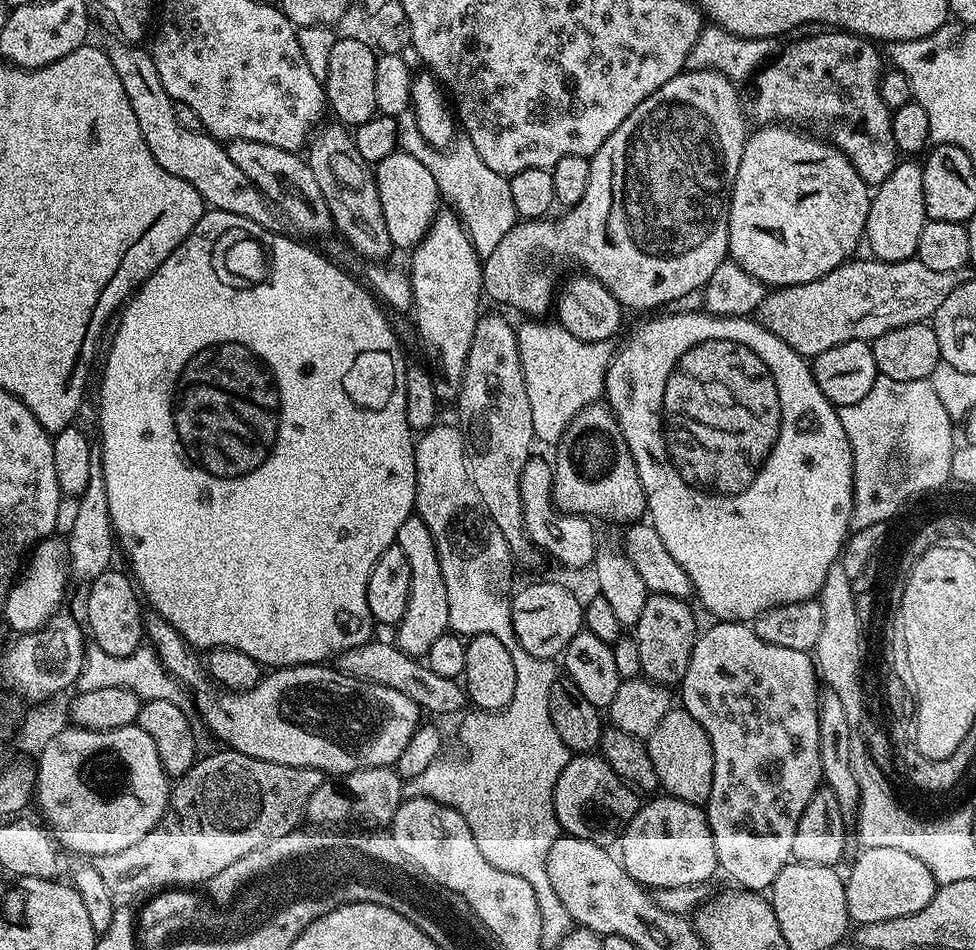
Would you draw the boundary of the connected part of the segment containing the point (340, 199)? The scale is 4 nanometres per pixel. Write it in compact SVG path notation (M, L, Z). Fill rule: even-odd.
M327 122L321 123L319 127L313 131L307 145L306 145L306 159L310 170L314 170L314 179L318 182L318 190L322 190L322 198L326 198L326 206L330 210L332 215L332 222L335 228L335 231L338 233L341 232L344 235L344 240L357 252L360 256L365 256L365 261L368 262L384 262L389 259L388 255L394 252L392 243L390 242L390 234L386 231L386 220L382 218L382 202L378 198L378 186L376 185L376 178L373 172L373 169L364 161L362 154L358 154L356 149L356 141L354 139L353 133L349 131L345 125L339 122L331 122L332 124L327 124Z

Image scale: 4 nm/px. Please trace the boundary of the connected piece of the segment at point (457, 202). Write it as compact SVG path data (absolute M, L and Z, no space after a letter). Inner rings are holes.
M408 132L408 140L404 140L400 148L405 144L408 144L408 152L411 156L418 158L418 162L422 162L422 166L430 170L435 184L439 187L441 197L451 203L449 205L453 211L459 217L463 216L464 212L468 212L468 220L462 222L476 253L482 258L492 254L495 247L498 246L496 243L496 176L498 172L490 169L490 166L482 161L478 150L474 149L474 144L465 136L457 137L447 148L440 149L425 142L420 132Z

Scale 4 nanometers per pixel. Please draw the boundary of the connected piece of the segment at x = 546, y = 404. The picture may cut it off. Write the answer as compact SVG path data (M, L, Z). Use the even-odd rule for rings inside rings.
M528 318L524 325L516 328L516 341L518 342L518 354L522 362L522 374L526 382L526 398L530 398L530 418L534 418L534 437L540 440L544 446L555 445L562 438L566 426L587 404L595 404L604 396L604 375L608 372L608 364L614 355L612 340L602 342L582 342L574 338L566 329L548 324L540 324L539 319Z

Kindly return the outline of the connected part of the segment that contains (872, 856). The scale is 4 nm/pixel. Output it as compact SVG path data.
M894 846L864 848L857 854L844 880L848 919L862 925L918 914L918 910L934 898L937 887L934 874L926 870L926 862L918 862L914 854L906 854L906 850L898 850Z

